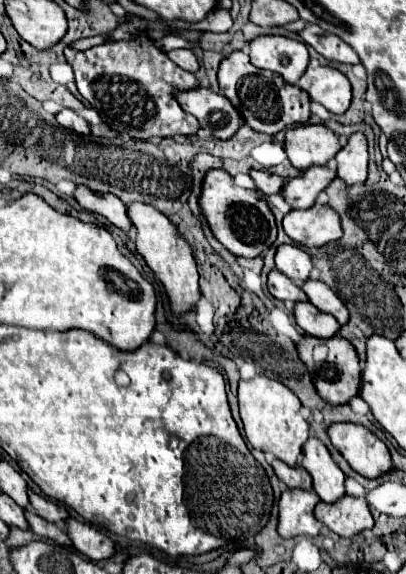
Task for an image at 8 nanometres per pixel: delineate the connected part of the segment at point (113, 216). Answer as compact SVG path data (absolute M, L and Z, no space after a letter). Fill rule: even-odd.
M77 185L75 189L75 199L77 203L85 209L85 211L91 211L91 213L97 213L97 215L103 215L109 223L113 223L115 227L127 231L131 227L131 221L129 217L125 215L125 205L121 203L121 199L117 199L115 195L111 193L95 193L91 191L89 187L85 185Z

